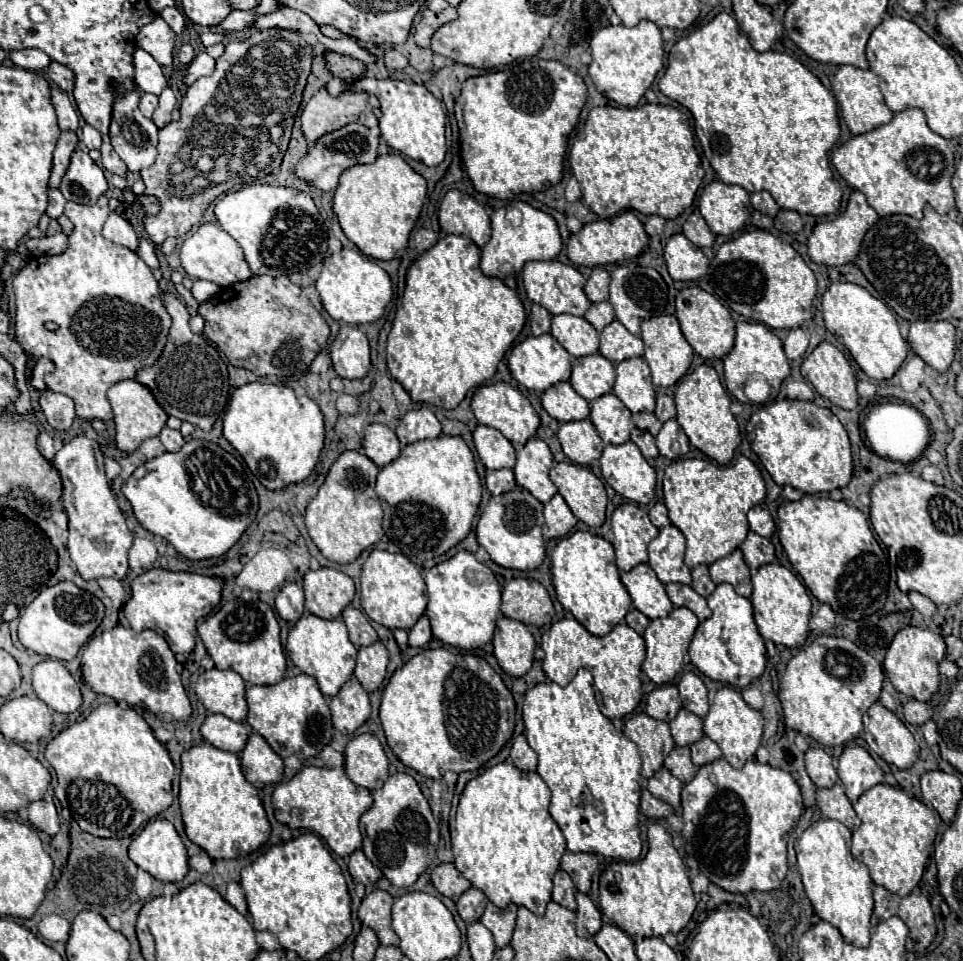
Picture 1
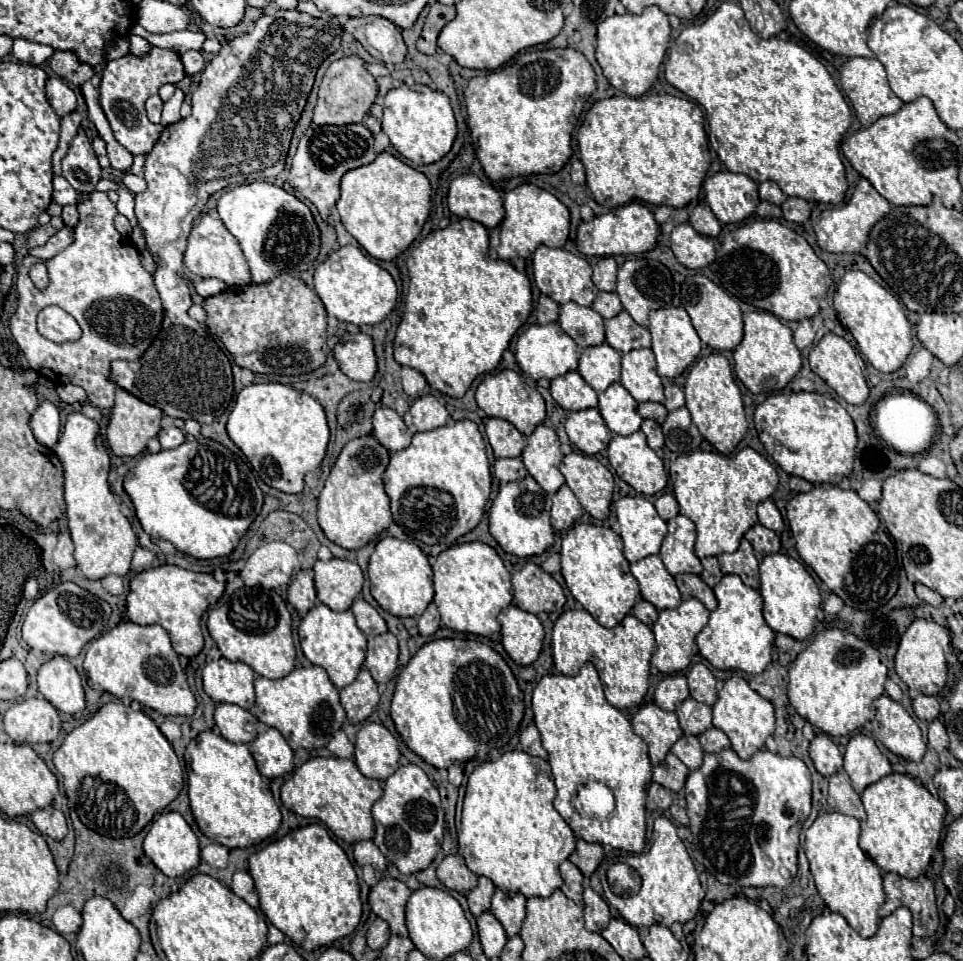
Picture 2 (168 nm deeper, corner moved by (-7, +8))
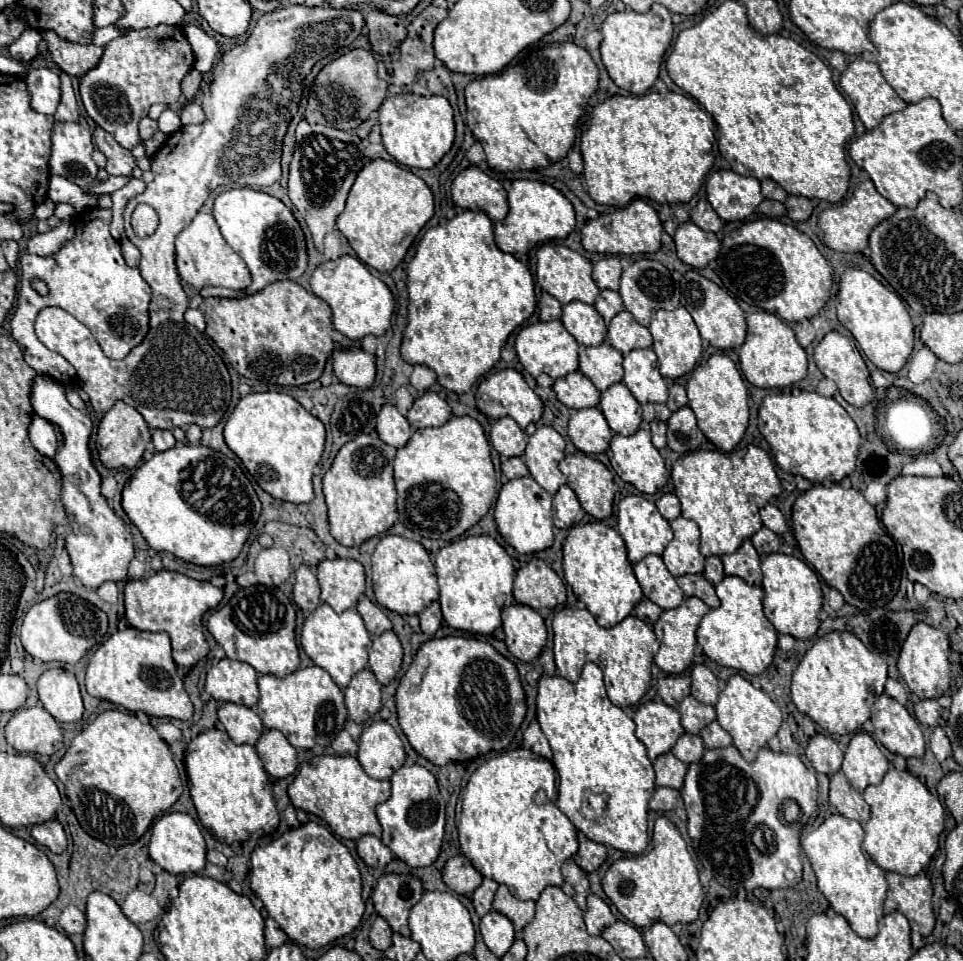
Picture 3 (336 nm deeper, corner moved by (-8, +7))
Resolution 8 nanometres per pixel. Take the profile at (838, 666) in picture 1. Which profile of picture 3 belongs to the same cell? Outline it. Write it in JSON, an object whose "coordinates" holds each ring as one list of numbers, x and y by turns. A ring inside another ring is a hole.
{"coordinates":[[833,631,817,639,797,665,791,681,791,699,795,707,809,715,831,735,853,735,871,713,873,701,883,693,887,663,871,653,855,635]]}

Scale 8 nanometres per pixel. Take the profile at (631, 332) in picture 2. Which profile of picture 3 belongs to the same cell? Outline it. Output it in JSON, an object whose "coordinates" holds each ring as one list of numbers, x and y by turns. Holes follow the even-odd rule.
{"coordinates":[[629,311,617,313,609,323,607,341,621,353,629,353,633,349,651,347,651,333,647,327,639,325]]}

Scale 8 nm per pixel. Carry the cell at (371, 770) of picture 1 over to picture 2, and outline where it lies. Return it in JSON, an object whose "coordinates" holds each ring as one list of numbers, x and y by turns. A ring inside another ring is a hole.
{"coordinates":[[364,724,356,736,354,746,354,762,366,778,384,782,400,766,398,742,382,724]]}

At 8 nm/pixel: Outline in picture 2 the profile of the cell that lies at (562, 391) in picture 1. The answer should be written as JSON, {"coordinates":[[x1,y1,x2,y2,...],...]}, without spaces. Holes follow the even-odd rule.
{"coordinates":[[576,370,554,378,552,386,550,386,550,394,564,410,576,412,576,410,586,410,586,408,598,406,596,392]]}

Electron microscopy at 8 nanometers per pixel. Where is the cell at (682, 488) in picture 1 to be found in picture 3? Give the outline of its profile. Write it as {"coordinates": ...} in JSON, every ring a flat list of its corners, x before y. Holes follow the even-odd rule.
{"coordinates":[[747,445,745,449,729,453,719,450,697,450,689,455,683,455,675,461,673,471,671,471,671,479,675,485,675,495,679,497,681,507,683,507,681,515,685,519,695,521,701,529,701,553,705,557,737,551,737,547,745,539,749,539,755,531,759,531,763,527,763,523,759,519,759,509,767,501,781,493,781,483,775,473,775,467,771,463,771,457,755,445]]}

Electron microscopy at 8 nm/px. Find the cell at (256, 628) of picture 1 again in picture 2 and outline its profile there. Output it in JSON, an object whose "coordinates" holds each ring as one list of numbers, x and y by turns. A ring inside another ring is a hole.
{"coordinates":[[240,588,228,602,214,606,208,614,208,632,220,652,232,662,248,664,264,678,284,678,294,670,296,648,292,638,292,618,286,602,276,590]]}

